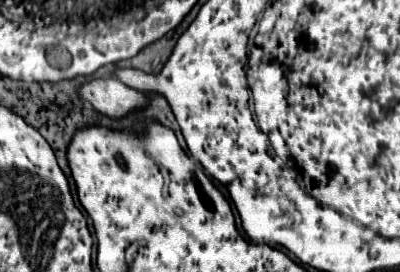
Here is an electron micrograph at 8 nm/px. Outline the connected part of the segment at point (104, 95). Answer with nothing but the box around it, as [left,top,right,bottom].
[79,78,147,118]

